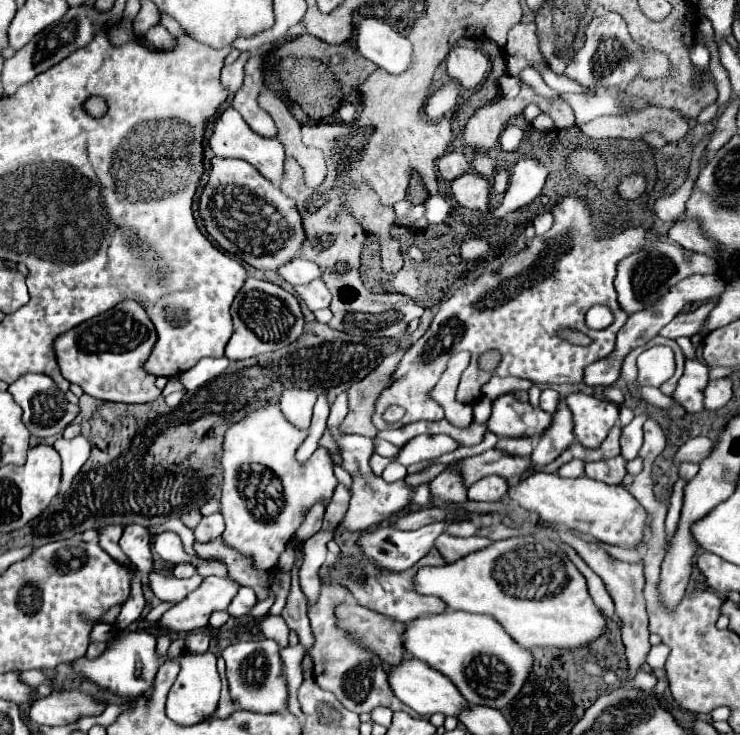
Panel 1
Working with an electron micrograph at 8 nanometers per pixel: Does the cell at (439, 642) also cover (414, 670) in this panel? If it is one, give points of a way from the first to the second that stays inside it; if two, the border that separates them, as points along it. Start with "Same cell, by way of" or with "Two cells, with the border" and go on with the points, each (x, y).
Two cells, with the border (409, 657), (424, 661), (433, 666), (433, 669), (441, 670), (441, 673), (448, 675), (464, 697)

